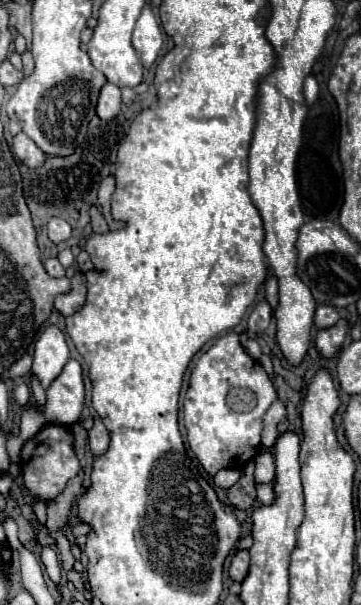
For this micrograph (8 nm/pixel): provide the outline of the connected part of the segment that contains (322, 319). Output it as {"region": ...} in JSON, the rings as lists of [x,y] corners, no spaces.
{"region":[[[320,304],[320,306],[316,308],[314,324],[316,324],[316,328],[328,328],[328,326],[336,324],[338,318],[340,318],[340,316],[338,316],[338,312],[336,312],[334,306],[330,306],[330,304]]]}

